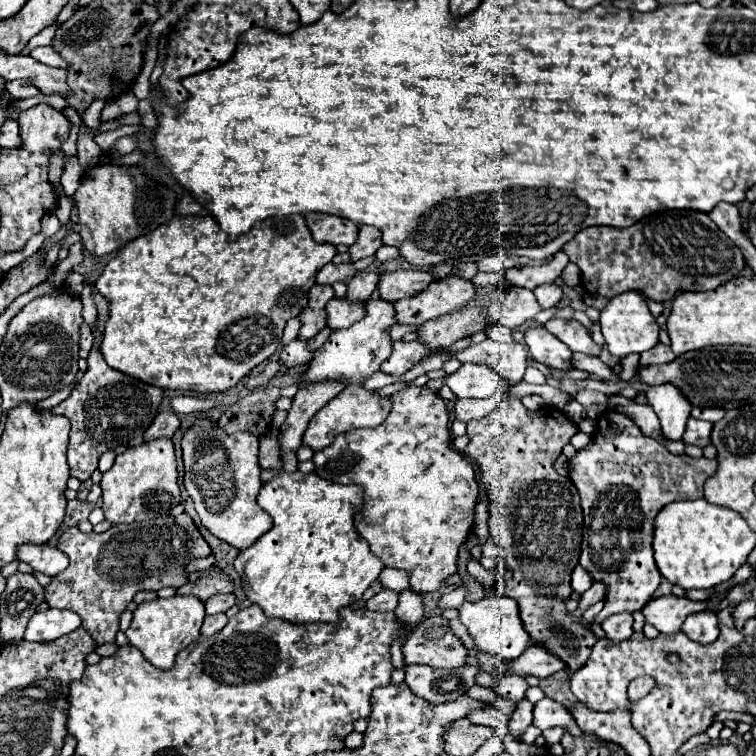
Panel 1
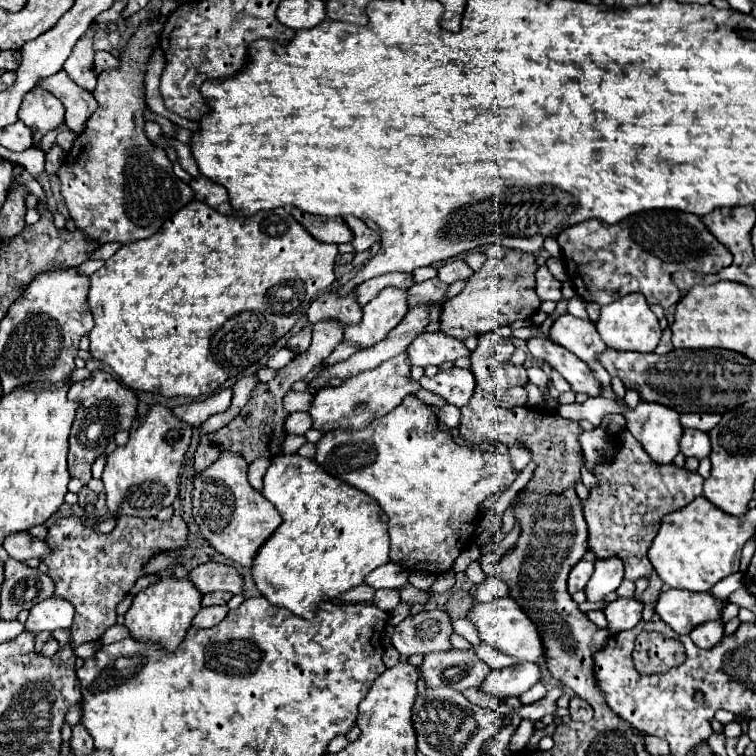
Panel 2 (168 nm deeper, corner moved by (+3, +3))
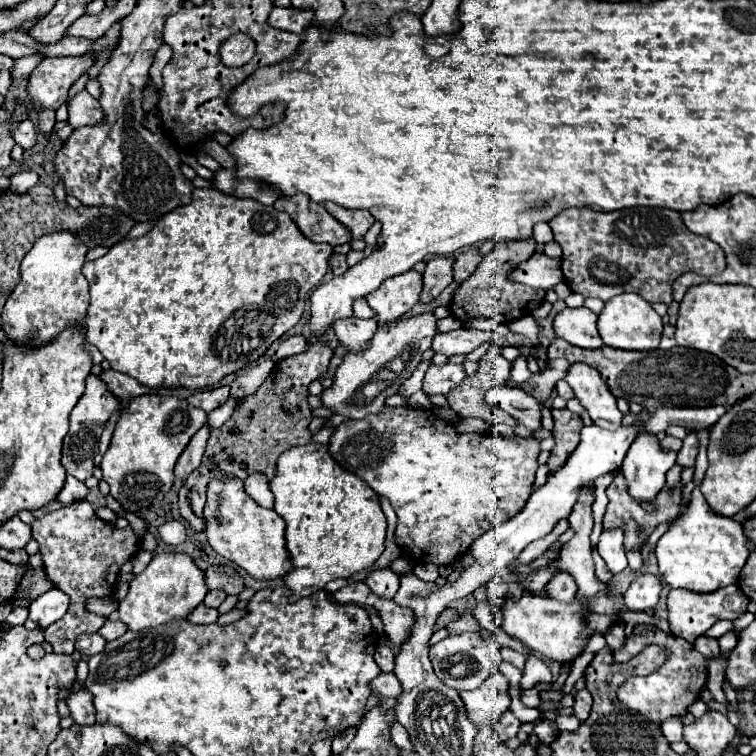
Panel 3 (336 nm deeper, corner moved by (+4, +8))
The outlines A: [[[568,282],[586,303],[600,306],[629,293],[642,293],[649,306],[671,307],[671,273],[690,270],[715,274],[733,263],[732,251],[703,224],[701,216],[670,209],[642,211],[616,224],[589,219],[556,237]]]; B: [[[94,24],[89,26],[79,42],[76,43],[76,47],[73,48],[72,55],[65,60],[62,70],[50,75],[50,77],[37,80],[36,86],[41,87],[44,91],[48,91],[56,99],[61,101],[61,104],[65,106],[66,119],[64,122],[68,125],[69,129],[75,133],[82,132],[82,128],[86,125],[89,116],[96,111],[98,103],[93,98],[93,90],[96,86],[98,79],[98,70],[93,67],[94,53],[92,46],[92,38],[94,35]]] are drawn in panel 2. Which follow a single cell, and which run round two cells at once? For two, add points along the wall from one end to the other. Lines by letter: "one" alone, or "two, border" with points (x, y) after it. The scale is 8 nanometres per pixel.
A: one
B: two, border (62, 70), (75, 83), (91, 94)

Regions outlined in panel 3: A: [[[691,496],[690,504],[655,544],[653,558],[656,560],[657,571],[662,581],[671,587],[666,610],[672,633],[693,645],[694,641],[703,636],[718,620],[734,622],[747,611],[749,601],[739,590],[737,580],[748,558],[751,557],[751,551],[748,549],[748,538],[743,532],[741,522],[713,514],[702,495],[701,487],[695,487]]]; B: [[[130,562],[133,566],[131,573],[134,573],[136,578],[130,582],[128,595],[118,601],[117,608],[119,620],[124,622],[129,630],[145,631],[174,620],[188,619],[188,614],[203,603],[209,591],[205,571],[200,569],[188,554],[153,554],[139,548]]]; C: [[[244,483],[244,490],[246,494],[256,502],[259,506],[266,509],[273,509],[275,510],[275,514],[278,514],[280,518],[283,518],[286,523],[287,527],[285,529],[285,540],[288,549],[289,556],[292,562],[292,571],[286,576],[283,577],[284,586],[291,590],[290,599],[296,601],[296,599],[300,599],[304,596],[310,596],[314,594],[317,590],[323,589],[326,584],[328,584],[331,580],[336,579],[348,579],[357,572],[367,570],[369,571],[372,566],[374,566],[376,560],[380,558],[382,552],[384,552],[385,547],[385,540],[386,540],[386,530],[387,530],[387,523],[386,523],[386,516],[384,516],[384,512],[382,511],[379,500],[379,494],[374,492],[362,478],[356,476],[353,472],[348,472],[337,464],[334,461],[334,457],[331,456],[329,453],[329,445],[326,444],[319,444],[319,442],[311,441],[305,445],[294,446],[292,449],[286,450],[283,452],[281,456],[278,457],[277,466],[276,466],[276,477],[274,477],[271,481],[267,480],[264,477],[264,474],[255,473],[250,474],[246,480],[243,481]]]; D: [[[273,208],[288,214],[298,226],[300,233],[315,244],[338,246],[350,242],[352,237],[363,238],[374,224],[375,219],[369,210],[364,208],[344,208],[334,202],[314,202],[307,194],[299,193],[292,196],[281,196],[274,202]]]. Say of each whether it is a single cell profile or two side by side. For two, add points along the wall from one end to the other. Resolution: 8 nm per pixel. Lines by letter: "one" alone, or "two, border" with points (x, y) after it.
A: two, border (736, 584), (731, 583), (706, 593), (691, 592), (680, 587), (671, 588)
B: two, border (154, 554), (144, 569), (136, 576)
C: two, border (269, 481), (268, 485), (274, 496), (273, 508)
D: two, border (323, 203), (324, 208), (340, 221), (353, 236)

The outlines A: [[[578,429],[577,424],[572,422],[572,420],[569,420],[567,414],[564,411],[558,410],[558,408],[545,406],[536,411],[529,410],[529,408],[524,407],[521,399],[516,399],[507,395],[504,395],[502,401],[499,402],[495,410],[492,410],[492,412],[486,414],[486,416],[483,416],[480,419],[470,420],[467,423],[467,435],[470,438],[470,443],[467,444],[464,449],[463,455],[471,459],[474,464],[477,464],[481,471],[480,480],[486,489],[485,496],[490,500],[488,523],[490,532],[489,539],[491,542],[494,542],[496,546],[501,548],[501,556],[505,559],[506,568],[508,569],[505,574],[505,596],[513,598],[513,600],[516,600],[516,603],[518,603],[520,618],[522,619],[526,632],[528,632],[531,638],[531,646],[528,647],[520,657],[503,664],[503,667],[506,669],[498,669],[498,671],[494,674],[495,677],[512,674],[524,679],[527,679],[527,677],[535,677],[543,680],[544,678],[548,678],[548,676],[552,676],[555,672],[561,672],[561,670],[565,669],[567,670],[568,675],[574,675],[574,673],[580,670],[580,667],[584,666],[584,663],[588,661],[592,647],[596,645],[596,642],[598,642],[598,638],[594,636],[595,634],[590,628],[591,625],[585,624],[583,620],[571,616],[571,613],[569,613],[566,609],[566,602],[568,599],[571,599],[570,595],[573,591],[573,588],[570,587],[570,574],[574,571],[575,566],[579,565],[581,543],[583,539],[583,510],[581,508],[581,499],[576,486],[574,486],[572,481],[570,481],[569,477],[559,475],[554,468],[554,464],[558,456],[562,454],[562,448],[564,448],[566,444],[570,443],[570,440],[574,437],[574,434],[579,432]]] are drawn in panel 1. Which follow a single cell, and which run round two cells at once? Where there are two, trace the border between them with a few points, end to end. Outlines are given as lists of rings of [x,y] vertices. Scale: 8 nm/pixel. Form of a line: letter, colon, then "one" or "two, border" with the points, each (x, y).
A: two, border (531, 643), (536, 643), (556, 655), (566, 668)

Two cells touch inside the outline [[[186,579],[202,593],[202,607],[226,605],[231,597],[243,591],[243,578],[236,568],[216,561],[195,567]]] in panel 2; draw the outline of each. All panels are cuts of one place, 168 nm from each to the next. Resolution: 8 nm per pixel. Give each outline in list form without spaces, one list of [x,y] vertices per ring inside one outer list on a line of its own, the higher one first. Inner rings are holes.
[[[216,561],[202,563],[195,567],[186,579],[193,583],[202,595],[213,592],[228,592],[232,595],[243,591],[243,578],[232,565]]]
[[[213,592],[203,595],[203,600],[201,600],[202,607],[212,607],[217,605],[226,605],[233,597],[232,593],[228,592]]]

